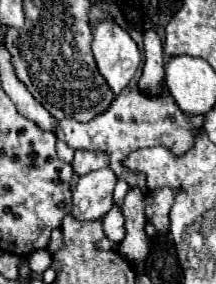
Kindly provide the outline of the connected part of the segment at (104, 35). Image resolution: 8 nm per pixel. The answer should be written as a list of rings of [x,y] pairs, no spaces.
[[[101,19],[95,25],[93,55],[101,75],[107,79],[115,95],[129,85],[141,63],[137,43],[119,23],[109,19]]]

